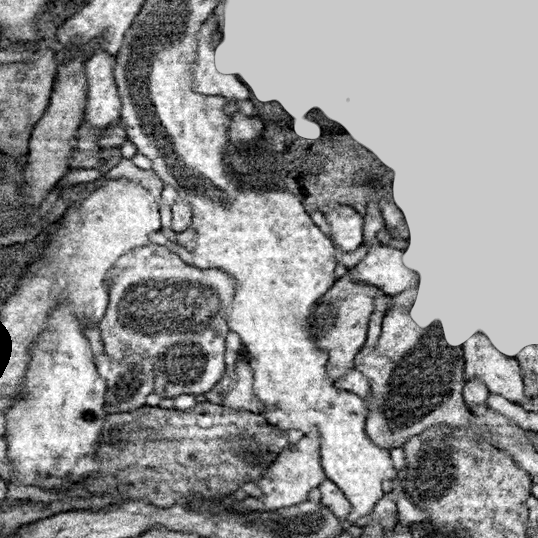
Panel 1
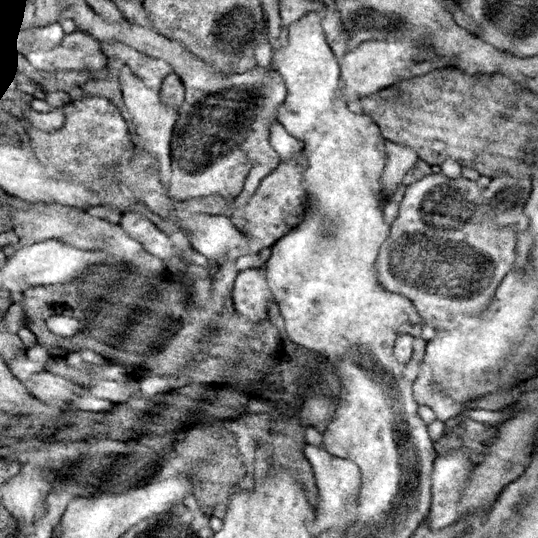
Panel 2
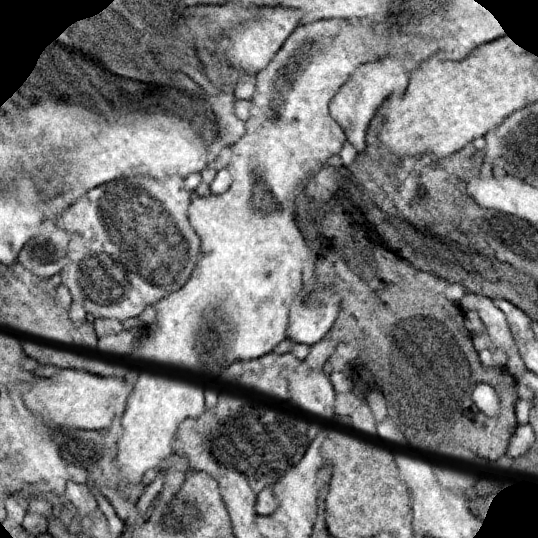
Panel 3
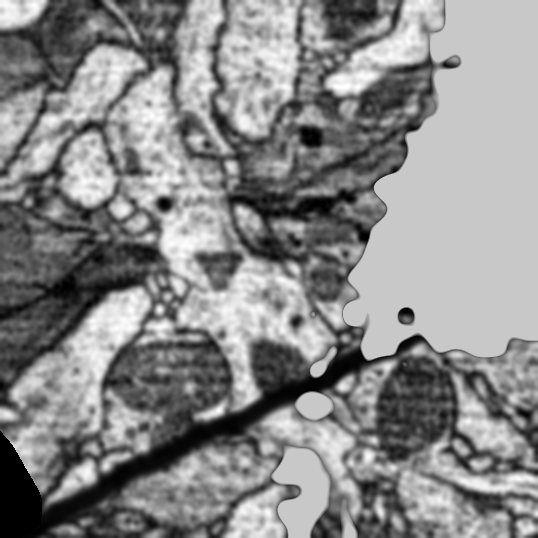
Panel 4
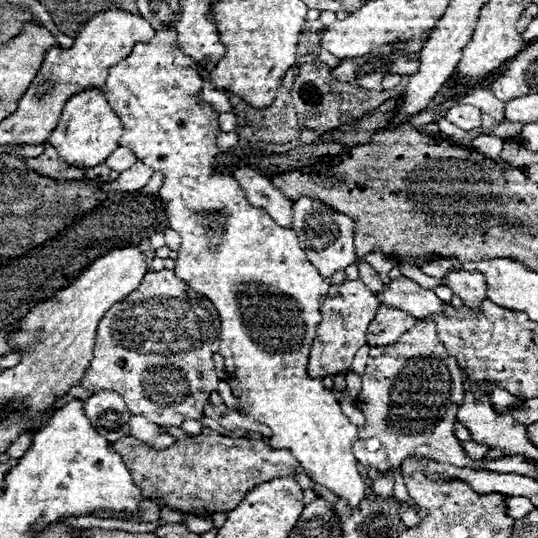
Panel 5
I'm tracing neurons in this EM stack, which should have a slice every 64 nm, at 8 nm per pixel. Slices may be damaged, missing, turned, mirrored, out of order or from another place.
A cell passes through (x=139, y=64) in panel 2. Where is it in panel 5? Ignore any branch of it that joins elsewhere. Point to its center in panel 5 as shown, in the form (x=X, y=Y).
(x=476, y=451)

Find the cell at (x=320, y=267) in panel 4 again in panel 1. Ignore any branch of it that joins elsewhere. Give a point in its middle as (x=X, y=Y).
(x=346, y=225)

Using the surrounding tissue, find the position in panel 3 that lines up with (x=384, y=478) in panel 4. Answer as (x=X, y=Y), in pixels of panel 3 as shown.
(x=189, y=463)

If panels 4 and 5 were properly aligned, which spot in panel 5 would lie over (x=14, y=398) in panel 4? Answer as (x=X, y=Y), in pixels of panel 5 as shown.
(x=7, y=342)

